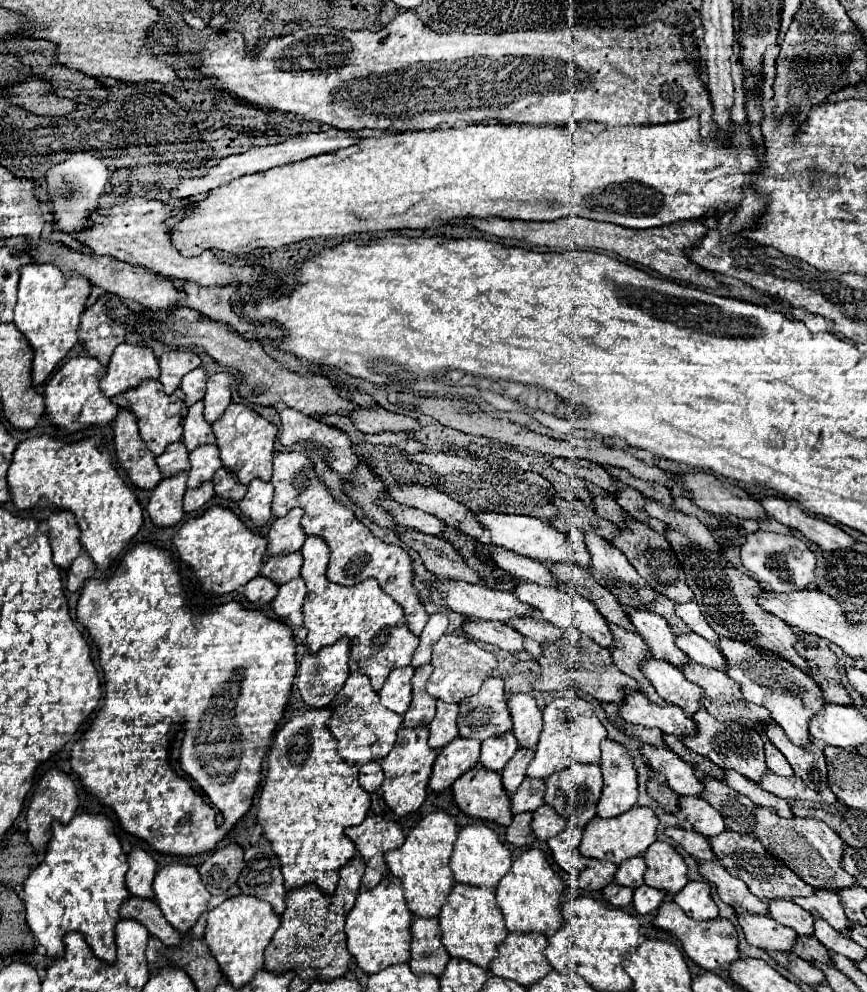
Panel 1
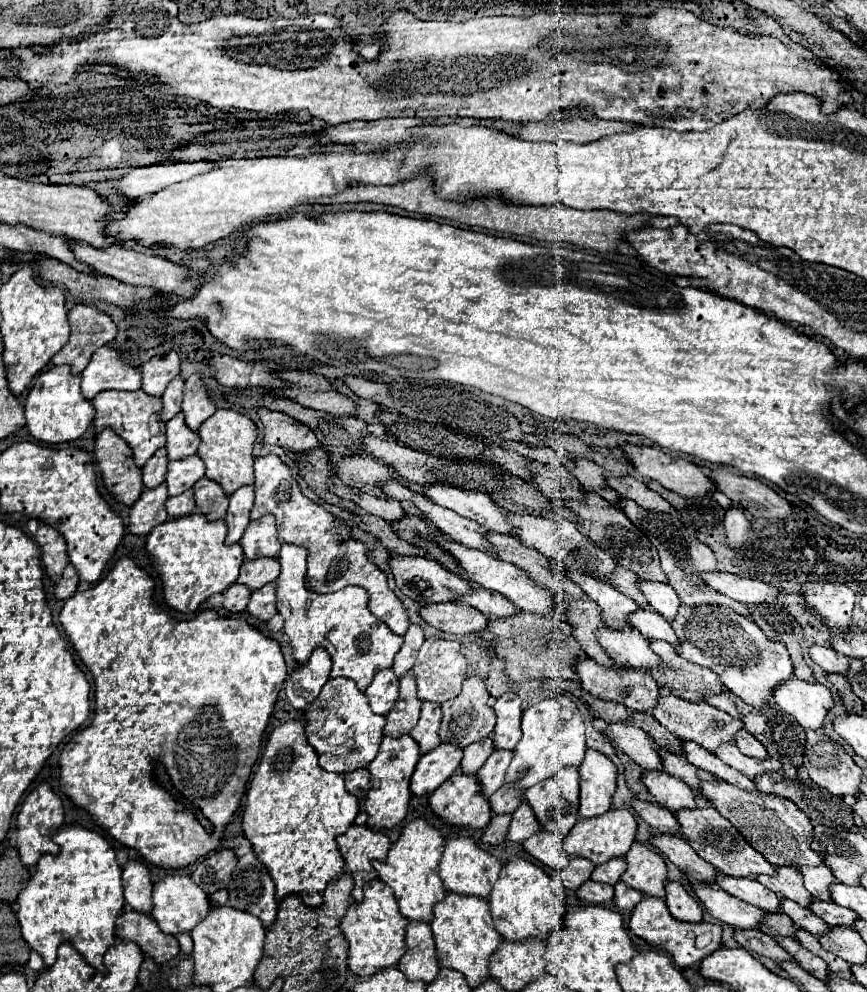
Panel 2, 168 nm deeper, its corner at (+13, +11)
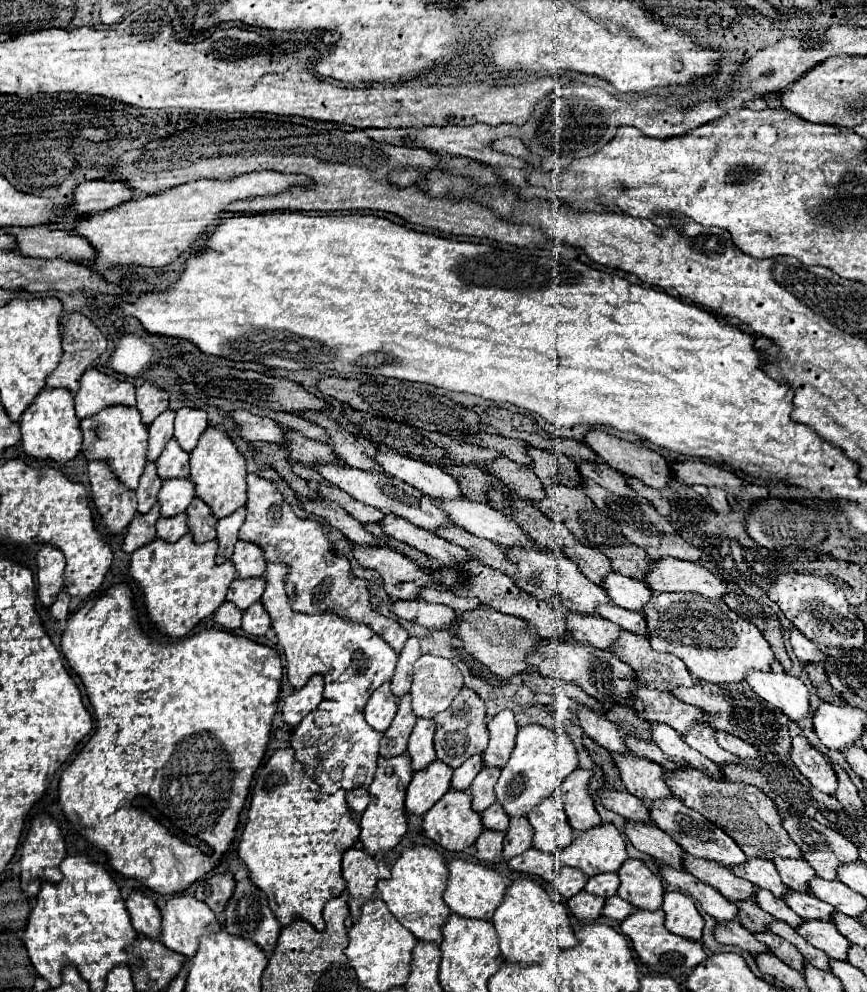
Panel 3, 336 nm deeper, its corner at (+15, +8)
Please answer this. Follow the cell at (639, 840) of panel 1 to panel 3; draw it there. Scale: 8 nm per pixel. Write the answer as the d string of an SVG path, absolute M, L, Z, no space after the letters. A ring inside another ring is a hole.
M601 823L577 835L559 855L561 865L577 867L587 877L605 871L617 871L627 859L625 841L613 823Z

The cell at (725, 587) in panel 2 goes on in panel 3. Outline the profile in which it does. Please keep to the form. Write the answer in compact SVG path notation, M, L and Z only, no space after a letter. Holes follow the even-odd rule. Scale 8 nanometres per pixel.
M661 559L651 565L649 577L645 583L661 593L661 591L693 591L711 599L721 599L729 593L727 583L715 577L709 569L699 563L679 561L679 559Z

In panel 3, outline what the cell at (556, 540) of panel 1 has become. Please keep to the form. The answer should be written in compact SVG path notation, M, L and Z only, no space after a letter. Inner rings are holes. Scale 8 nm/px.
M391 451L379 453L377 455L377 463L391 473L397 479L403 479L405 483L409 483L411 487L419 489L421 493L429 495L435 501L441 499L463 499L463 493L457 485L457 481L443 473L439 467L429 465L425 461L419 459L411 459L405 455L397 455Z

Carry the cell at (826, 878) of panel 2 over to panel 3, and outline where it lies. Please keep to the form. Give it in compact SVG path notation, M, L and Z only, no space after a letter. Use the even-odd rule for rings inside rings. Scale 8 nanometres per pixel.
M775 857L773 859L781 879L785 881L785 885L793 891L799 893L809 893L809 881L817 877L817 873L813 871L813 867L805 861L805 859L783 859L783 857Z

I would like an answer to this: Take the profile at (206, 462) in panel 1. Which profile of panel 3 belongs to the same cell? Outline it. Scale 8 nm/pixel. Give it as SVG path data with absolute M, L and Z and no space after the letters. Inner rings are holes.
M177 477L177 479L165 479L163 487L159 491L159 505L163 517L173 517L177 513L183 513L191 499L195 497L195 485L189 477Z

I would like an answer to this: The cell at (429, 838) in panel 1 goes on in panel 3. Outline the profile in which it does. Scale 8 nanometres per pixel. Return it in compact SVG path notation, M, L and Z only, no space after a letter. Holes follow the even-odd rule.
M413 845L401 851L399 859L391 867L391 877L381 879L377 883L377 893L387 901L389 911L397 917L397 921L407 927L421 941L441 941L441 925L451 915L449 907L443 901L447 881L447 865L443 855L427 845Z

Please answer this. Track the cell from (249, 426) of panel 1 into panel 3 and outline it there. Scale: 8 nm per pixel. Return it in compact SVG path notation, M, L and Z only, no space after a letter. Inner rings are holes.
M209 425L201 435L197 447L191 451L189 479L195 483L195 495L201 495L205 499L205 503L213 509L213 515L217 515L217 519L227 517L247 501L245 477L245 457L241 455L229 433L221 425Z

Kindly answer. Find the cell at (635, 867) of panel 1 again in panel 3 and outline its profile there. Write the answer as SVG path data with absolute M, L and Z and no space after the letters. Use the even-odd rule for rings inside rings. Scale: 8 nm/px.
M613 871L593 875L593 877L589 877L589 881L585 885L585 891L593 893L593 895L601 895L601 897L611 897L617 893L617 889L619 889L619 877Z

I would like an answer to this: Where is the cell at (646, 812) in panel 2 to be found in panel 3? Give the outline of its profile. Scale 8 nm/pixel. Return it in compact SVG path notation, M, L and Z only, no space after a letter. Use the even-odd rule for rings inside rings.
M603 789L599 793L603 805L609 811L615 811L623 815L627 821L637 821L637 823L653 823L651 821L651 811L649 807L635 795L627 791L615 791L615 789Z

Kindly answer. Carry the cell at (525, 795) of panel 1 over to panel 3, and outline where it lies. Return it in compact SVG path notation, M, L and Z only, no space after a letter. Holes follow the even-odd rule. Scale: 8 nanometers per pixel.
M495 801L493 805L489 805L483 813L481 813L483 825L485 829L495 829L495 831L507 831L509 827L509 815L505 813L505 809Z

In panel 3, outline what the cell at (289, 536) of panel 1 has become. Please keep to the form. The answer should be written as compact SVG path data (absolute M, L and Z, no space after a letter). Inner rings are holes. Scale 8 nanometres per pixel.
M237 541L231 561L237 569L237 577L241 579L261 577L267 569L265 551L259 545L253 545L251 541Z

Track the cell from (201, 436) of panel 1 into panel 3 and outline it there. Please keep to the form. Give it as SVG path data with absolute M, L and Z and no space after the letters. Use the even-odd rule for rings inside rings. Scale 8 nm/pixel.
M175 437L169 439L163 453L157 459L157 473L163 479L169 477L187 477L189 475L189 453L181 449Z

